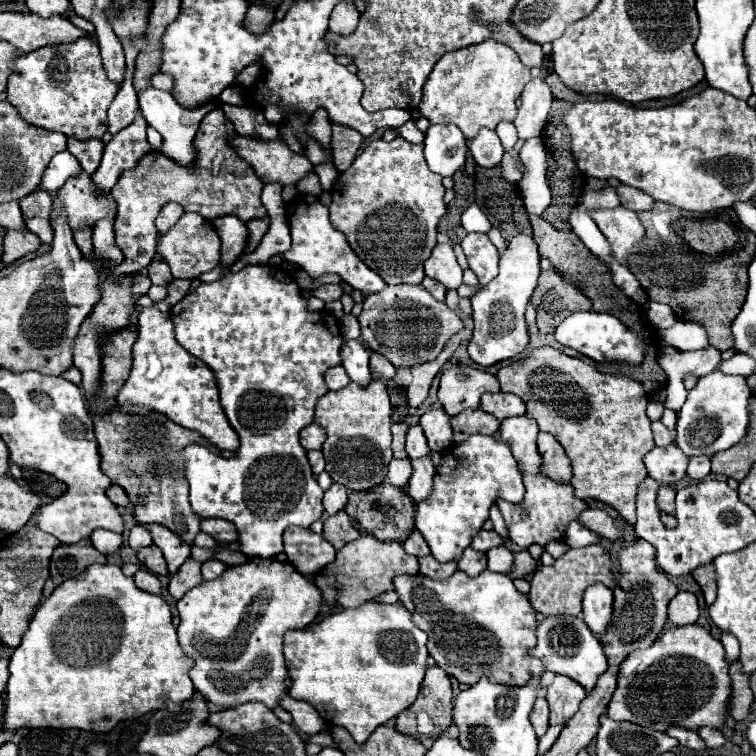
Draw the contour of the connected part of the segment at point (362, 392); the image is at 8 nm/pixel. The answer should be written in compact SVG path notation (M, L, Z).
M373 380L367 388L351 382L339 392L327 392L319 398L315 408L315 422L327 430L327 440L323 444L323 456L327 460L327 472L333 482L343 484L347 490L371 490L385 482L387 466L393 458L391 454L391 402L383 380Z

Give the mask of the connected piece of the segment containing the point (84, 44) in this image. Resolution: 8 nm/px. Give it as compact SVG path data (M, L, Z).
M79 38L71 44L55 44L49 48L39 48L35 52L23 54L15 60L15 68L9 76L7 84L7 100L11 106L19 110L19 116L39 128L61 132L65 136L77 138L77 140L101 140L107 132L107 108L113 102L117 94L117 84L111 82L103 70L99 46L93 44L89 38Z

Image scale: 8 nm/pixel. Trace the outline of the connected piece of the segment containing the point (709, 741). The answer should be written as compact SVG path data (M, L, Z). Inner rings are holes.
M701 728L699 736L705 740L707 748L719 748L719 746L725 744L725 738L723 738L721 730L715 730L715 728Z

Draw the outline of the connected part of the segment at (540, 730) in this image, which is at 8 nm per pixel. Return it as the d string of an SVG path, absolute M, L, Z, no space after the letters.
M543 692L539 694L539 698L533 704L531 724L533 724L535 732L537 732L537 738L541 738L547 732L547 728L549 728L549 706L547 706L547 700L545 700Z

